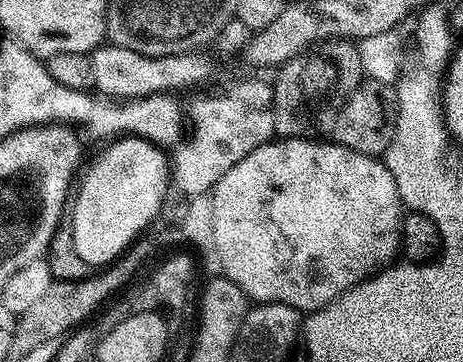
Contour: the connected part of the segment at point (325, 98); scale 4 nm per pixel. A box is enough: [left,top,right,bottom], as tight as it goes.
[273,39,363,139]

